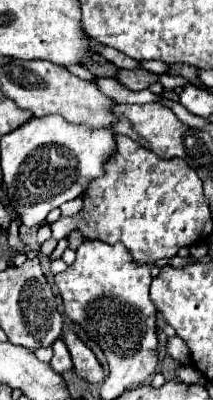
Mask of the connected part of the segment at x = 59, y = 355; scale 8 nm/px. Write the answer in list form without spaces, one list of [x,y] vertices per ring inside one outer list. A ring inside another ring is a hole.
[[[62,339],[54,341],[52,351],[54,351],[54,357],[50,361],[50,367],[60,375],[68,373],[72,369],[72,359],[66,345],[64,345],[64,341]]]

